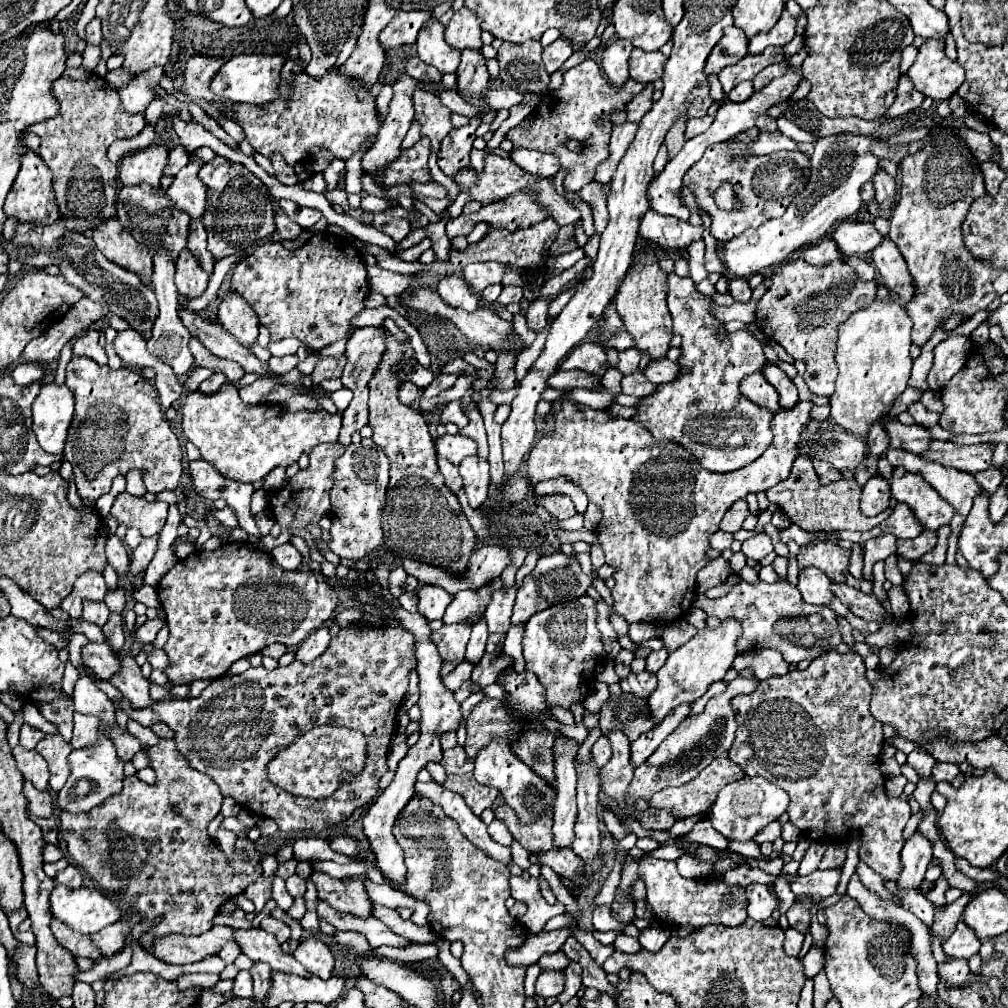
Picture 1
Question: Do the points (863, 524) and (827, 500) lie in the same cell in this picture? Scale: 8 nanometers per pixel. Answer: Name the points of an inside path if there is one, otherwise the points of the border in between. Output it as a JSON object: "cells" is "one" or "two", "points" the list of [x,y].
{"cells":"one","points":[[848,505]]}

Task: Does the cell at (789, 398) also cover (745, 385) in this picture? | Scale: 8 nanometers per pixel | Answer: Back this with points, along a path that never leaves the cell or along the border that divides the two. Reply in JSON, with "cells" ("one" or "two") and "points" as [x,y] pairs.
{"cells":"two","points":[[761,371],[768,379],[768,382],[772,383],[772,386],[777,390],[781,409]]}

